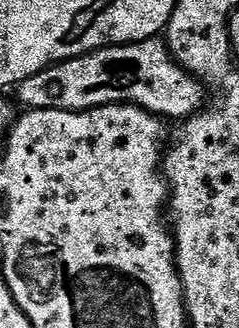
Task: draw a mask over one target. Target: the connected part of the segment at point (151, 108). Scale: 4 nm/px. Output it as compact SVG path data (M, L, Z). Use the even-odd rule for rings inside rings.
M162 38L146 39L140 43L121 43L113 47L103 47L100 51L90 51L88 55L66 59L53 63L41 73L33 73L26 81L18 84L19 99L24 108L32 111L57 109L58 111L92 111L98 107L129 103L140 107L150 115L157 115L164 120L182 121L200 114L204 110L203 95L205 88L195 76L179 66L171 57L171 50Z

